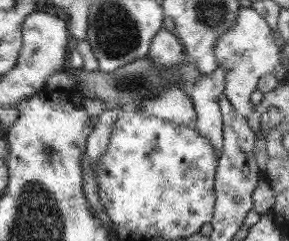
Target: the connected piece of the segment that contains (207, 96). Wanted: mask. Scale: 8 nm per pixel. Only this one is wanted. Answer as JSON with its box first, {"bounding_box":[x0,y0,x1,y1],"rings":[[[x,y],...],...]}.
{"bounding_box":[188,66,226,159],"rings":[[[218,66],[214,75],[199,76],[188,90],[197,115],[193,128],[210,140],[217,159],[223,148],[223,119],[219,99],[225,88],[225,76],[226,69]]]}

